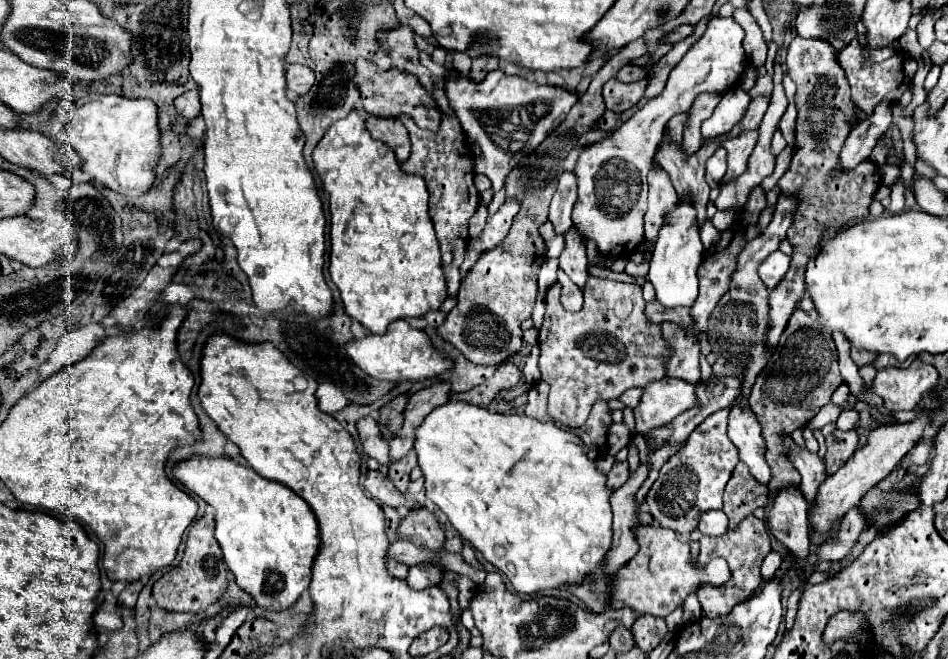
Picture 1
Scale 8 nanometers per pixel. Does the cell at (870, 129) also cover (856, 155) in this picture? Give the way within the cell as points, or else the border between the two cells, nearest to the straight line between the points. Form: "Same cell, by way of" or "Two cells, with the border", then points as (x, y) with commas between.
Same cell, by way of (864, 147), (857, 156)

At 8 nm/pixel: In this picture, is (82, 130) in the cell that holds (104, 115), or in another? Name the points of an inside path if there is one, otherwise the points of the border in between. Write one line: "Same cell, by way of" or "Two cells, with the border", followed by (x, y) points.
Same cell, by way of (93, 122)

